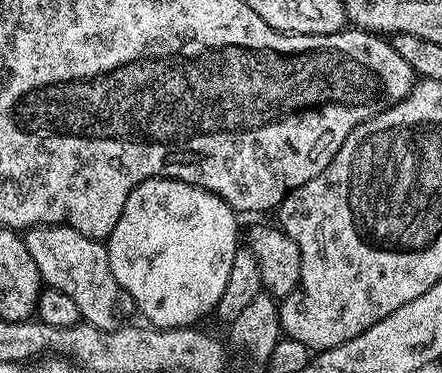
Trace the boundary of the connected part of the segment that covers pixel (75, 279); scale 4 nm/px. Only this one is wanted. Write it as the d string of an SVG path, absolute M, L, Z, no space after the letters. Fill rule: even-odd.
M31 226L24 231L25 247L39 268L42 283L50 290L71 296L82 319L95 328L113 330L119 324L119 287L111 272L109 247L104 241L83 236L70 226Z

